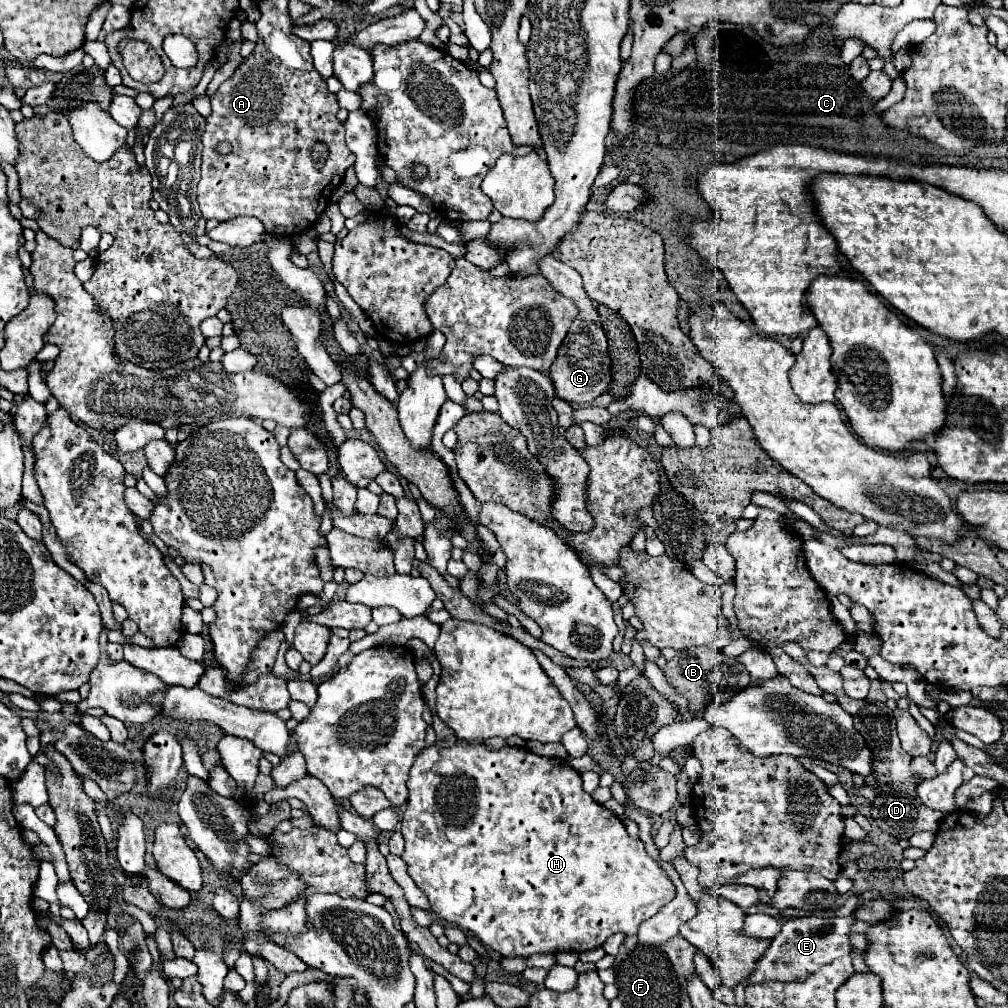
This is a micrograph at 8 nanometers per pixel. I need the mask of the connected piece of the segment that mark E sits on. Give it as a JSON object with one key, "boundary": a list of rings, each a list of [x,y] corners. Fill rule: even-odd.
{"boundary":[[[813,914],[801,916],[801,918],[791,918],[783,924],[779,936],[773,938],[771,948],[767,954],[759,960],[757,970],[749,976],[747,984],[755,982],[767,982],[767,980],[805,980],[809,974],[813,974],[821,964],[829,964],[835,958],[847,956],[851,946],[849,946],[849,932],[853,924],[853,914],[851,916],[833,916],[833,918],[819,918]]]}

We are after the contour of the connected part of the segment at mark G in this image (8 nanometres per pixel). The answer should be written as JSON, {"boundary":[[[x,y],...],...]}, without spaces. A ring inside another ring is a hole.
{"boundary":[[[579,316],[573,320],[549,372],[559,398],[573,404],[587,404],[609,390],[611,384],[611,360],[607,354],[607,338],[599,324],[585,322]]]}

